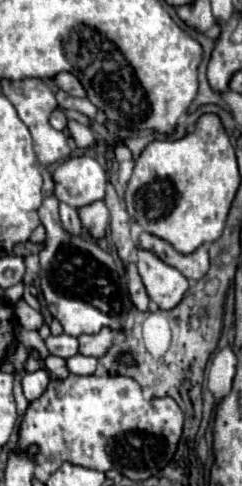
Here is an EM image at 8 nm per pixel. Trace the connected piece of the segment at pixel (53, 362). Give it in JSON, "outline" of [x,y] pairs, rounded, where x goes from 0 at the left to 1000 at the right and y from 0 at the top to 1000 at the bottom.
{"outline":[[[190,733],[190,741],[182,741],[182,753],[190,753],[190,761],[223,774],[223,778],[273,778],[289,765],[281,765],[281,753],[273,753],[273,741],[264,737],[248,737],[248,733]]]}

